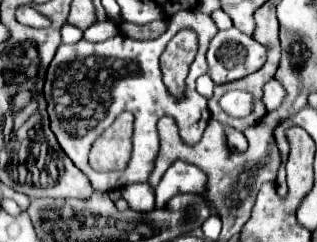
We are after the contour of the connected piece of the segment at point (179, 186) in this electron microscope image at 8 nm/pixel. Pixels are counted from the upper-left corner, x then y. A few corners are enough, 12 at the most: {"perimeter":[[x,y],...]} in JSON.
{"perimeter":[[175,160],[155,188],[157,204],[181,192],[203,192],[205,174]]}

